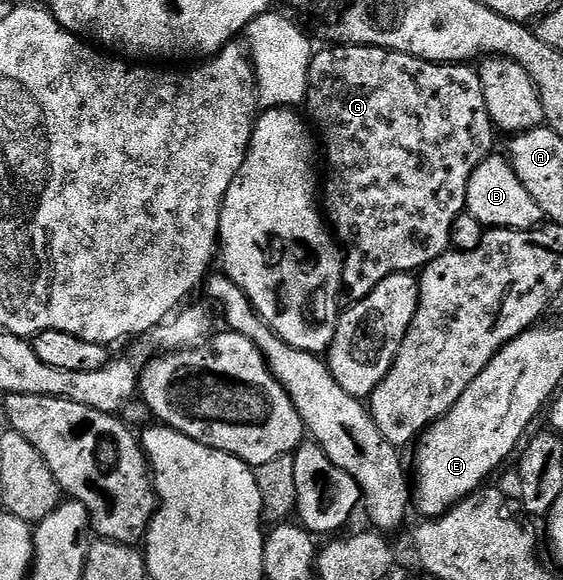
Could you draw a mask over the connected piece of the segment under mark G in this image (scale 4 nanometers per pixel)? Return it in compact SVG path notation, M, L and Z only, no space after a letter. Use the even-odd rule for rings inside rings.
M335 43L330 46L332 49L323 49L314 54L311 59L311 66L309 67L309 79L307 80L307 99L305 102L305 109L311 112L309 121L317 130L319 128L318 136L321 138L321 149L327 152L327 177L325 173L325 184L321 189L321 201L325 206L326 216L329 218L330 228L333 230L334 236L337 238L338 244L345 250L343 257L343 280L342 284L347 285L347 301L354 303L365 299L365 295L369 295L369 291L373 291L373 287L377 287L377 283L381 283L381 279L385 279L394 273L409 273L414 274L416 271L422 270L424 265L428 265L433 259L437 259L440 255L451 249L451 228L453 227L453 219L457 219L459 213L464 212L467 207L467 188L469 187L469 179L473 175L473 171L477 171L477 167L485 160L485 158L492 156L495 145L495 136L497 130L491 124L491 116L489 115L489 107L485 107L485 91L481 87L481 79L478 72L470 64L467 63L444 63L442 61L426 61L420 57L414 57L408 53L398 53L392 49L382 49L376 45L345 45L342 43Z

